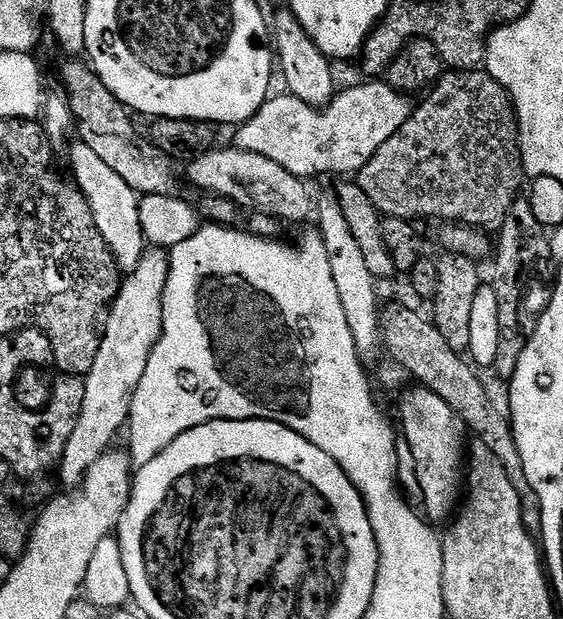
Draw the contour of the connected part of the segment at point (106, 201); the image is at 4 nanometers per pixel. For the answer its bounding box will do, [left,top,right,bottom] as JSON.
[68,142,146,274]

